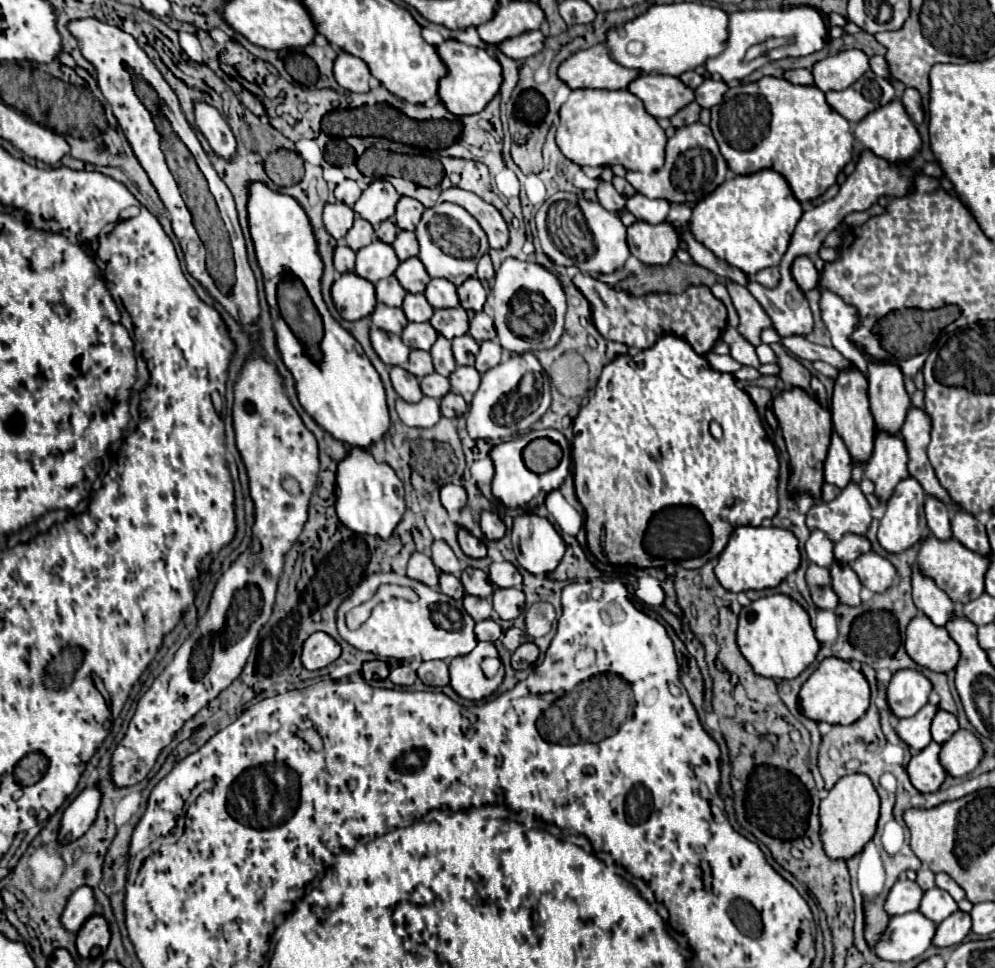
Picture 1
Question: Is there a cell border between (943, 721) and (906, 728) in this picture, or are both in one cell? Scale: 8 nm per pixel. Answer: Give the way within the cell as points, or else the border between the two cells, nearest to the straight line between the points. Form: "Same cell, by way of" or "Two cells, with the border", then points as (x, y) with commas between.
Two cells, with the border (933, 740), (932, 734), (930, 733), (930, 727), (932, 724), (932, 719), (934, 719), (934, 715), (936, 714), (938, 707)

